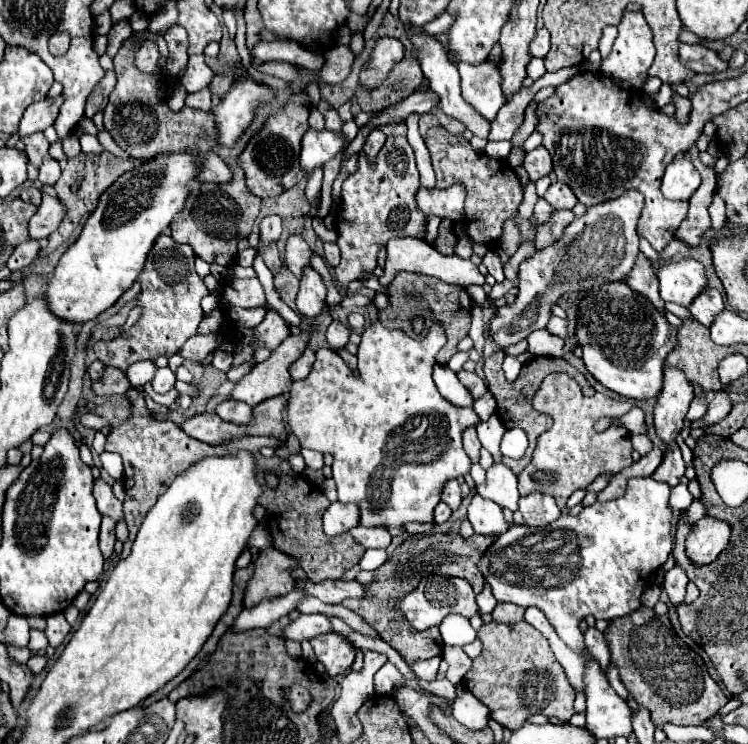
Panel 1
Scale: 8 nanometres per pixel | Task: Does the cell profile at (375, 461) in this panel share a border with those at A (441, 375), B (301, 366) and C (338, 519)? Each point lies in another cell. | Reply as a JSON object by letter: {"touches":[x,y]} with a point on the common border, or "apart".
{"A":{"touches":[441,394]},"B":{"touches":[309,371]},"C":{"touches":[355,504]}}

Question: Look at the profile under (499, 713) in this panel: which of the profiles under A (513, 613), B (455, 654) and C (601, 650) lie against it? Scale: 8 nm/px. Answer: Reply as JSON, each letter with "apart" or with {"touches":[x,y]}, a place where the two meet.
{"A":{"touches":[507,623]},"B":{"touches":[467,671]},"C":"apart"}

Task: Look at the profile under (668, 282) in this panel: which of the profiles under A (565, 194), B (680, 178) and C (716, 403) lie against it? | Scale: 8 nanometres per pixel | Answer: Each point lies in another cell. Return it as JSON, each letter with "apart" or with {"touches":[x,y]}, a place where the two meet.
{"A":"apart","B":"apart","C":"apart"}

